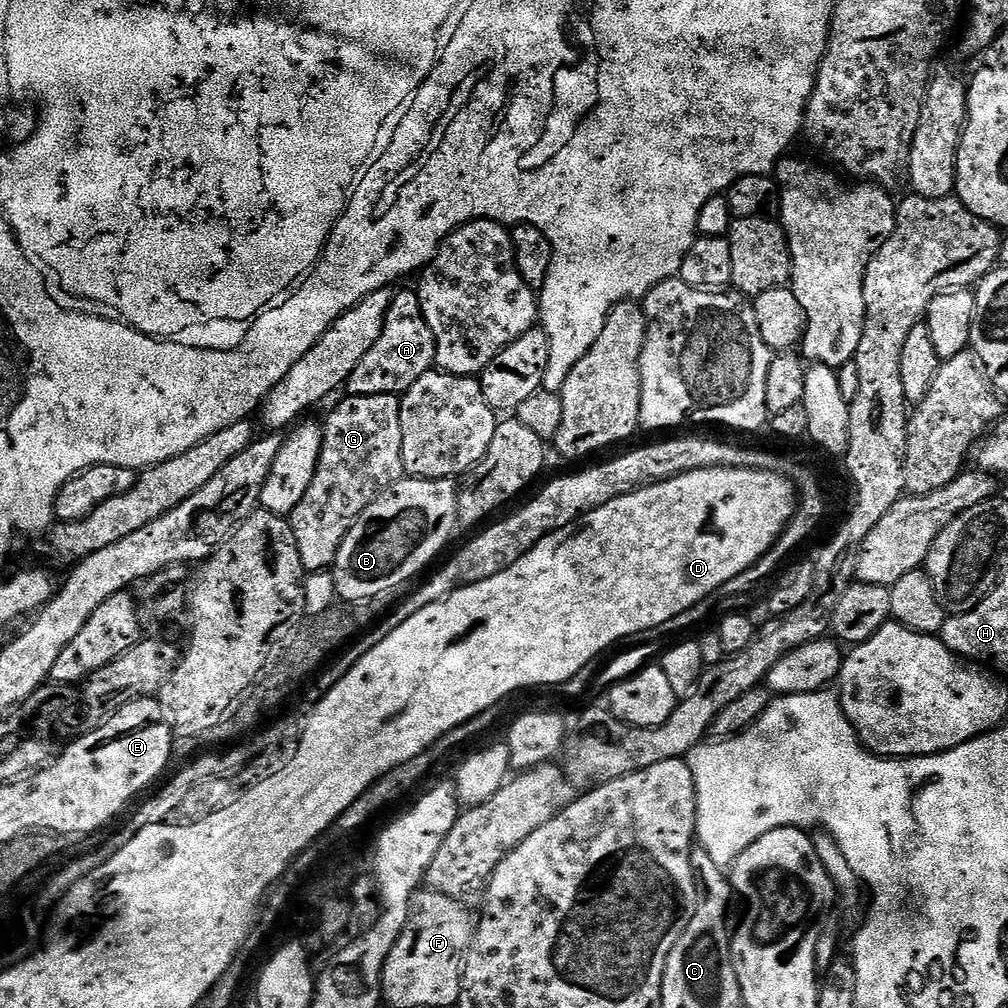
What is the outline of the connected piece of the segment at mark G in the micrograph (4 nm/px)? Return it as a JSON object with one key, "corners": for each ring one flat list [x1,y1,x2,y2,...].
{"corners":[[378,394,377,396,350,396,345,395,344,401,333,410,328,416,328,421,323,421,324,441,322,442,322,450,318,458,318,466,314,470,314,482,310,482,310,490,306,490,302,502,298,502,298,506,294,506,290,517,292,533,294,534,294,542,298,546,298,554,302,558,302,566,305,573,326,572,331,569,336,562,336,555,342,546,342,542,346,538,346,534,350,534,350,530,354,526,354,522,358,522,358,518,363,512,374,503,382,493,390,490,390,486,394,486,398,481,405,479,406,473,402,466,402,418,400,417,399,395,391,396,390,394]]}

